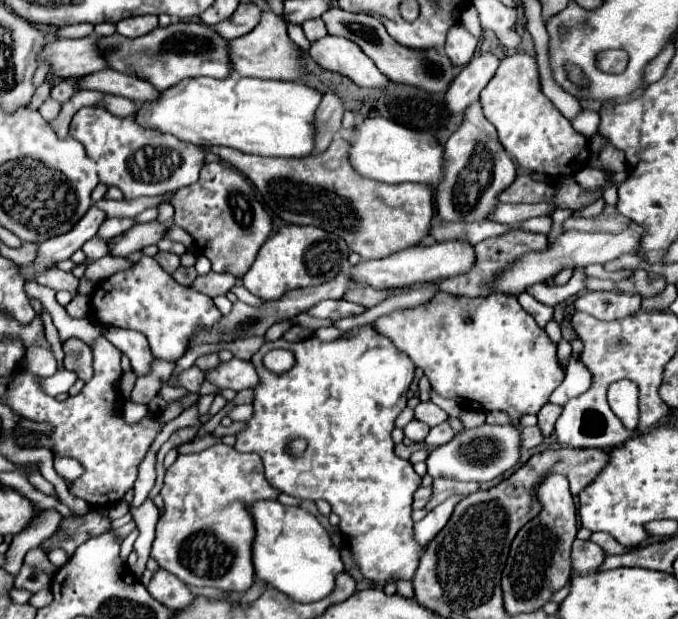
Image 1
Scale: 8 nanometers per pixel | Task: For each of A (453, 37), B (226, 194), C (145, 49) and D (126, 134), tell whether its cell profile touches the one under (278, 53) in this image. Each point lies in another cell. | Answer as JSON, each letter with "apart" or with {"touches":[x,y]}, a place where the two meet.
{"A":"apart","B":"apart","C":{"touches":[230,58]},"D":"apart"}

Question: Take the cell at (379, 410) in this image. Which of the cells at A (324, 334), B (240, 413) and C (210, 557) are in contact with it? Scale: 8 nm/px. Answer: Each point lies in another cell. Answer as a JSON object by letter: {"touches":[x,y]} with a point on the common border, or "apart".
{"A":{"touches":[328,341]},"B":{"touches":[252,413]},"C":{"touches":[262,465]}}

